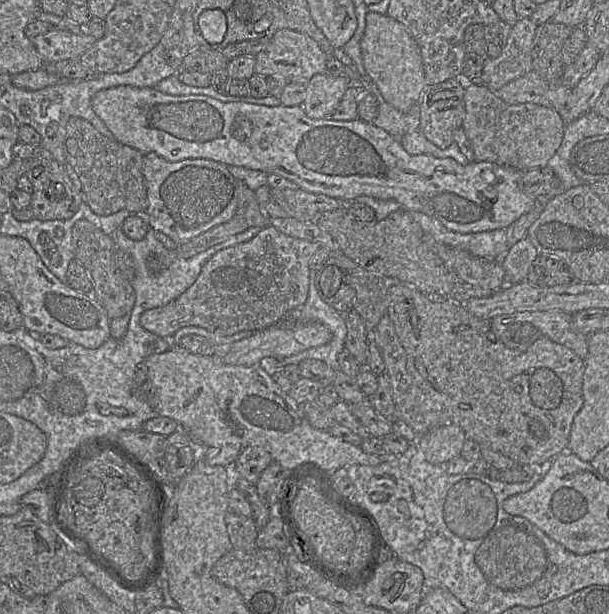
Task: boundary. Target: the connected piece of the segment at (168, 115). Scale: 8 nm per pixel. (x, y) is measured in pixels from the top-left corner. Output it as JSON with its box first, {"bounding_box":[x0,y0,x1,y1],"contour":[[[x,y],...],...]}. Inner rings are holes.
{"bounding_box":[92,85,535,233],"contour":[[[121,85],[98,91],[92,109],[115,139],[143,154],[155,152],[167,161],[205,158],[227,166],[242,166],[280,175],[299,188],[328,197],[350,201],[359,196],[393,199],[401,208],[421,212],[459,233],[506,229],[535,203],[519,188],[525,171],[488,161],[461,165],[452,158],[411,155],[387,131],[359,118],[350,121],[311,119],[302,106],[265,106],[251,103],[223,102],[207,95],[168,95],[155,88]]]}

